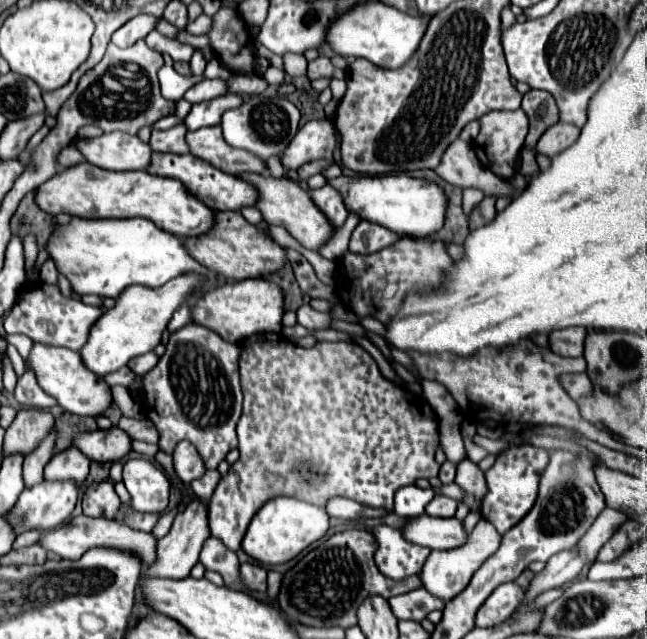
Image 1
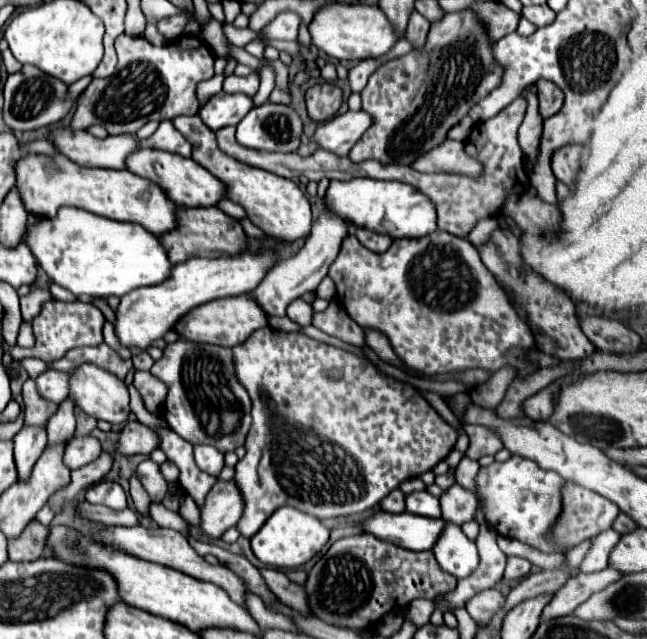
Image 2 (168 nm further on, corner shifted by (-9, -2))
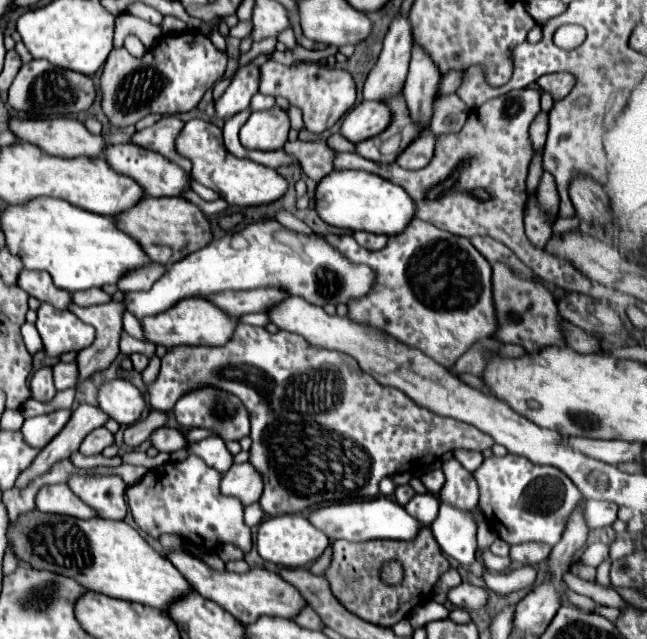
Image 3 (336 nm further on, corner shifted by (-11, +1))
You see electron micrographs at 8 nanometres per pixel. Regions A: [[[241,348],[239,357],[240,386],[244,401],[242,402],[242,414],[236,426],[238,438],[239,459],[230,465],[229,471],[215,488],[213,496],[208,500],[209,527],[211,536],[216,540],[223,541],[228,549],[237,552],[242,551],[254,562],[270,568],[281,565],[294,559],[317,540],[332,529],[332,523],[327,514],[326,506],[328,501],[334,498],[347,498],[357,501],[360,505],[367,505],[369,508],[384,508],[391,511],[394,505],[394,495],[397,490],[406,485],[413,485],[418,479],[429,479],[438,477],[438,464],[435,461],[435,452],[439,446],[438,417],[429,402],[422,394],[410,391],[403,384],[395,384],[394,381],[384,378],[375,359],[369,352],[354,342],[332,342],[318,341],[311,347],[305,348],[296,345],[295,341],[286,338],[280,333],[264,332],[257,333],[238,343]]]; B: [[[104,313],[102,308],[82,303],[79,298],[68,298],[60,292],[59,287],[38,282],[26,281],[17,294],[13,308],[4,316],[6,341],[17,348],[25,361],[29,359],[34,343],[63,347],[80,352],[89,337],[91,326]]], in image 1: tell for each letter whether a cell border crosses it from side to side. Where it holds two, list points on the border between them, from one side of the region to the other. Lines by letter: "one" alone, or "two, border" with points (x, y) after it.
A: two, border (325, 508), (293, 496), (273, 497), (248, 523), (241, 539), (241, 547)
B: two, border (7, 334), (24, 334), (34, 342)

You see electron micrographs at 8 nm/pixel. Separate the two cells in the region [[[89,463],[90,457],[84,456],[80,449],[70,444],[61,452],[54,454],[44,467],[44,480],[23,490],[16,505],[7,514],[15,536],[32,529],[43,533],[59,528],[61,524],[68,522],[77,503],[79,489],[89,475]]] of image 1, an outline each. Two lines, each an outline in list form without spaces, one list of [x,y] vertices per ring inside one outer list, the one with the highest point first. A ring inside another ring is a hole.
[[[69,444],[47,462],[44,467],[44,480],[72,480],[81,489],[89,475],[89,463],[90,457],[84,456],[80,449]]]
[[[43,480],[33,485],[33,487],[23,490],[12,510],[7,514],[10,526],[14,528],[15,536],[26,533],[29,530],[38,530],[43,533],[45,531],[59,528],[70,520],[71,512],[77,503],[80,490],[72,480],[49,481]]]

